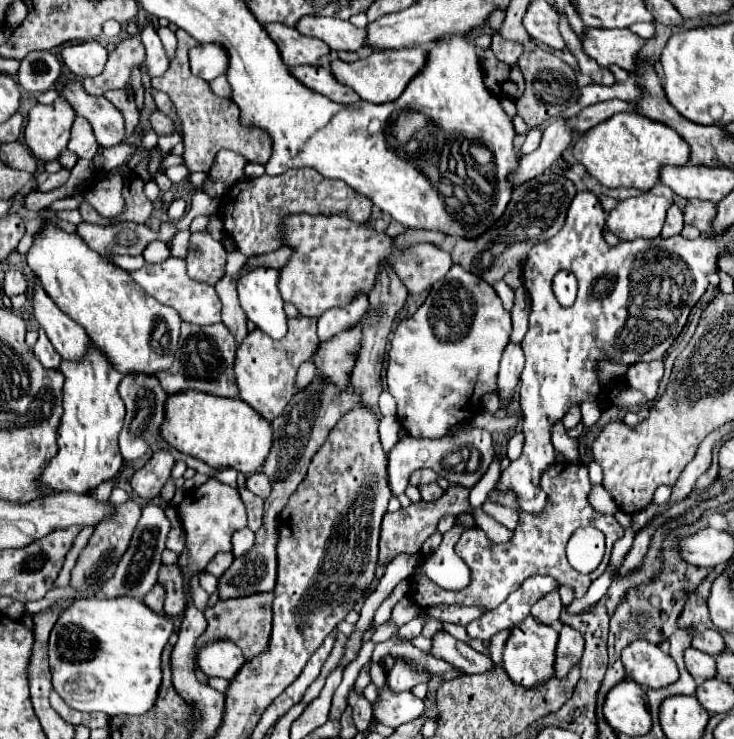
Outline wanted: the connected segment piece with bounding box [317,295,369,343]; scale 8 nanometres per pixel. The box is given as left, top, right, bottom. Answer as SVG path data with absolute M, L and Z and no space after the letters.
M357 295L347 307L341 309L329 309L319 317L317 323L317 333L319 333L319 341L323 343L325 339L333 339L333 335L339 335L341 331L347 331L351 327L355 327L361 317L365 315L369 307L369 301L365 295Z

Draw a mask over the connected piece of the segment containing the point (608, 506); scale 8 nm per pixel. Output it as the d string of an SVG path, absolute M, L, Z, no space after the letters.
M593 485L591 493L589 493L589 503L595 511L607 513L607 515L615 515L617 513L617 503L613 501L613 497L601 487L601 485Z

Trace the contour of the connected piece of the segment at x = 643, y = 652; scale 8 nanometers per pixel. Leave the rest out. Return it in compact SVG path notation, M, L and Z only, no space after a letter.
M635 641L623 651L623 663L631 681L649 687L661 689L677 681L677 665L659 645L647 641Z

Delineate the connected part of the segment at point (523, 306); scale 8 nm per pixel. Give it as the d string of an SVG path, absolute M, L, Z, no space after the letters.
M517 287L515 289L515 303L511 309L511 317L513 317L513 333L511 333L511 341L513 343L521 343L525 331L527 331L527 315L529 315L529 301L527 301L527 291L525 287Z

